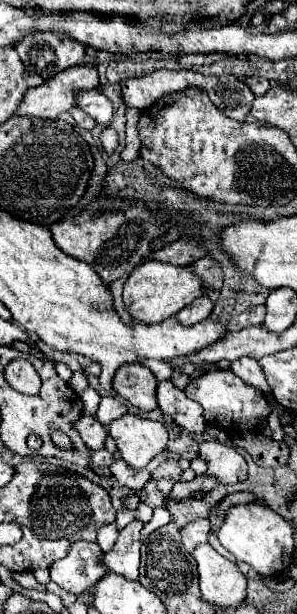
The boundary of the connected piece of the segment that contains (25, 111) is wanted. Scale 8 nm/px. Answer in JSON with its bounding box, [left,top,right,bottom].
[17,65,101,119]

